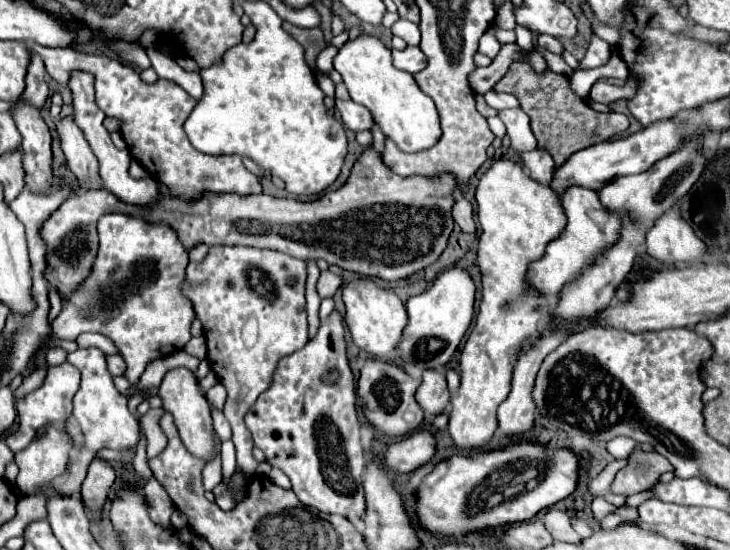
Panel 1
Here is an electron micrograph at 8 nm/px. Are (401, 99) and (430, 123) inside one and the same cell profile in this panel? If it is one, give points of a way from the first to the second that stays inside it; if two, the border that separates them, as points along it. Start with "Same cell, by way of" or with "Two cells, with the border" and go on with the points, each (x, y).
Same cell, by way of (416, 109)

